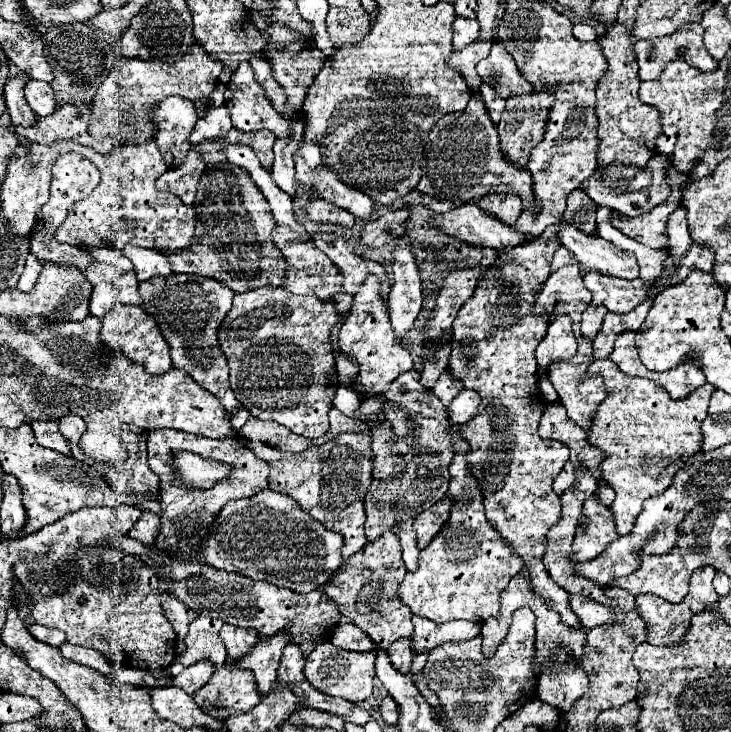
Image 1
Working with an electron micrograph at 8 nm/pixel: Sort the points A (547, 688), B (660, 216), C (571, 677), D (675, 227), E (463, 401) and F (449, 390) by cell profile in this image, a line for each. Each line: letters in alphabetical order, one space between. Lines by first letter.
A C
B
D
E
F

